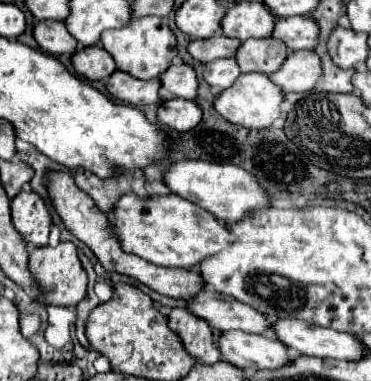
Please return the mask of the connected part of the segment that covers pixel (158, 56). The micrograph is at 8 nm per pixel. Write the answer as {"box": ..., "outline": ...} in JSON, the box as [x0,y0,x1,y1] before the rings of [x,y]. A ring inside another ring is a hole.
{"box":[101,16,177,80],"outline":[[[157,16],[131,18],[131,22],[123,28],[105,30],[101,34],[101,46],[113,56],[119,70],[123,70],[139,80],[159,78],[171,66],[171,60],[177,56],[175,36],[169,30],[169,26],[163,24],[163,20]],[[137,74],[143,74],[143,76],[137,76]]]}

